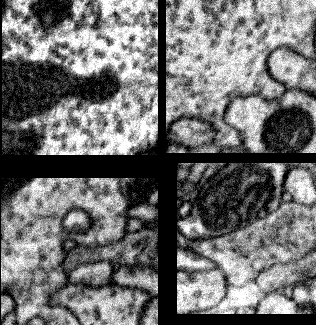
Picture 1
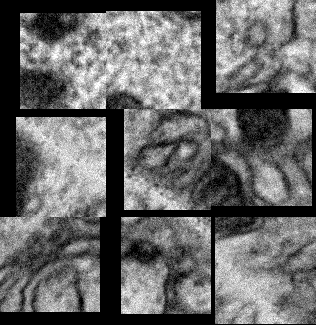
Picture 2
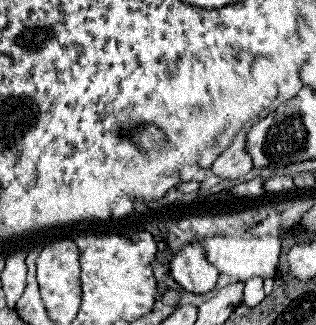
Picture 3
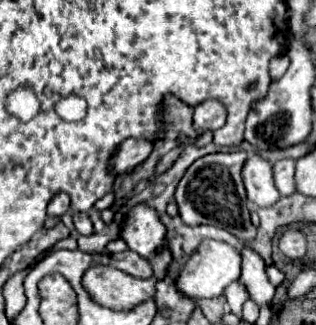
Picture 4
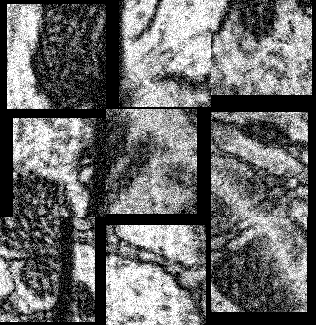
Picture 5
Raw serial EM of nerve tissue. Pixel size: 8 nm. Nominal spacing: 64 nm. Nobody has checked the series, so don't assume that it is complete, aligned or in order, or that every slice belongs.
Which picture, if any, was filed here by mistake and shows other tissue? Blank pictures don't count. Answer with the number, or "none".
5

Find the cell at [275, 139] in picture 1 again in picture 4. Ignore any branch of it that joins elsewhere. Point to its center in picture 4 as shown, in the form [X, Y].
[286, 116]

